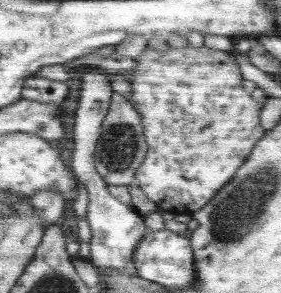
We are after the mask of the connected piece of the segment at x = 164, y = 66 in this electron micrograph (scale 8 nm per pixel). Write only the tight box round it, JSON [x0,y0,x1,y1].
[127,44,265,214]

